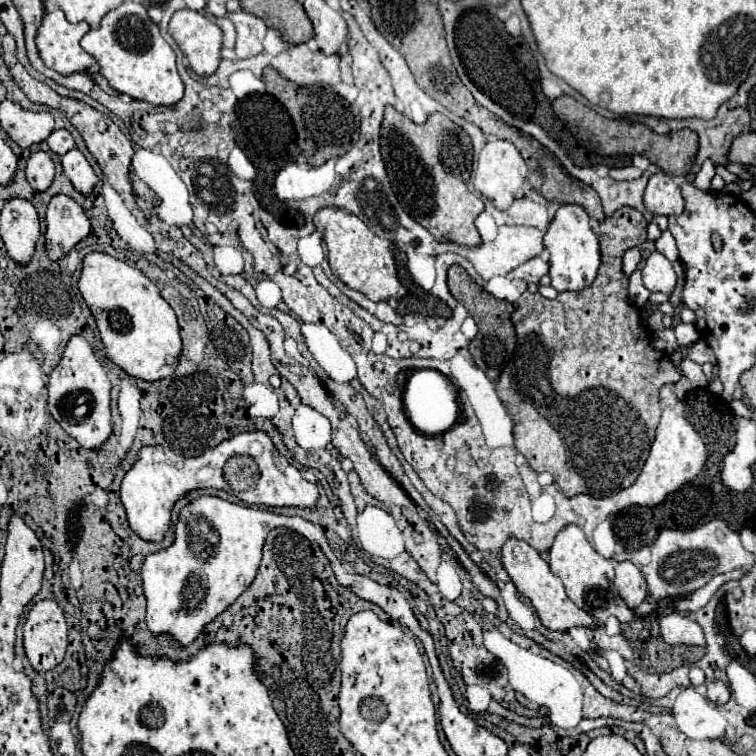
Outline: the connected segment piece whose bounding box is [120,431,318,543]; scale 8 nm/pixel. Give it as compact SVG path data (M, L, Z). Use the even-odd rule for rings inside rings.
M262 431L234 435L200 457L182 457L166 447L144 447L138 461L124 475L120 497L128 513L130 529L146 541L162 541L168 527L174 503L194 489L220 489L236 495L248 505L266 507L314 507L318 501L318 487L306 481L300 471L288 463L274 447L270 437Z

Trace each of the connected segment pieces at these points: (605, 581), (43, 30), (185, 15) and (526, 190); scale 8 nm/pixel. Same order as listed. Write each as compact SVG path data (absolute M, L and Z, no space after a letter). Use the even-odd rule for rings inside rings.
M568 525L564 527L550 551L548 551L550 559L548 559L548 565L552 569L554 575L558 575L566 587L566 595L580 607L584 609L586 613L590 613L600 625L606 623L606 619L610 615L618 617L622 623L628 623L628 621L640 621L642 617L630 609L624 599L618 595L618 591L614 589L612 581L614 581L614 563L606 557L602 557L586 539L586 535L582 533L582 529L578 525Z
M48 9L36 35L44 65L62 75L86 71L94 63L94 57L80 47L80 37L88 29L88 23L68 23L60 9Z
M180 9L172 15L168 33L182 49L196 75L210 77L218 69L222 29L206 15L192 9Z
M492 139L486 143L486 147L480 151L478 157L478 167L474 171L474 189L488 197L496 209L506 211L512 201L516 199L533 199L533 191L535 189L528 183L526 179L526 161L522 159L520 151L510 143L510 141L502 141L502 139Z

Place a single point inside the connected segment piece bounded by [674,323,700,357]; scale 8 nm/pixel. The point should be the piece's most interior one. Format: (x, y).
(685, 333)

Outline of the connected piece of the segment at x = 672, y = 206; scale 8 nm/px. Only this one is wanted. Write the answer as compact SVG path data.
M662 171L654 173L646 185L644 207L654 215L680 215L684 209L684 197L678 181Z

